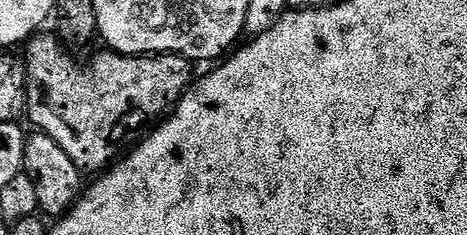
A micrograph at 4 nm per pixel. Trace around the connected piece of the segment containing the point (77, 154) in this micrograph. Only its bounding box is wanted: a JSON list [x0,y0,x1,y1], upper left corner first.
[24,32,196,176]

